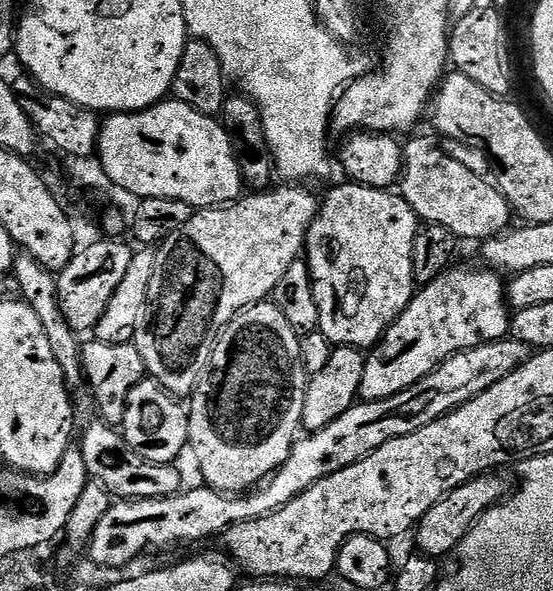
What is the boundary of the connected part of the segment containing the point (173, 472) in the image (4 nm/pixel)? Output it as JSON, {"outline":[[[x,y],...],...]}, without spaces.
{"outline":[[[96,419],[83,433],[81,442],[88,478],[99,481],[111,494],[112,498],[124,501],[157,499],[172,497],[184,488],[183,477],[179,474],[179,465],[162,465],[145,459],[140,453],[129,447],[118,428],[112,427],[102,419]]]}

